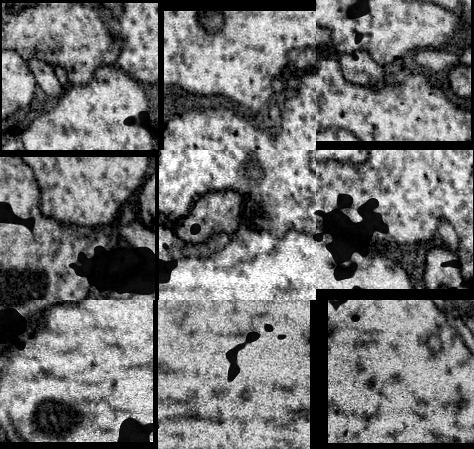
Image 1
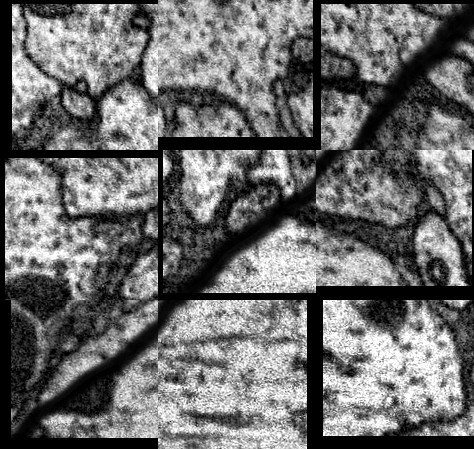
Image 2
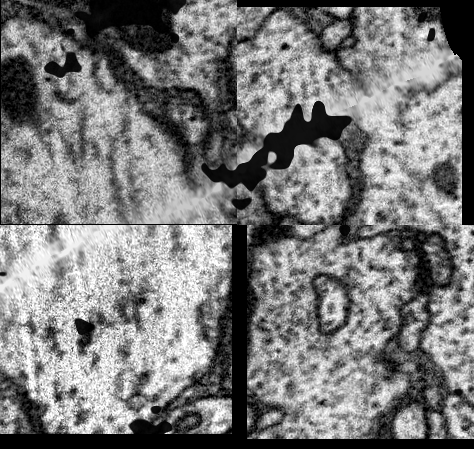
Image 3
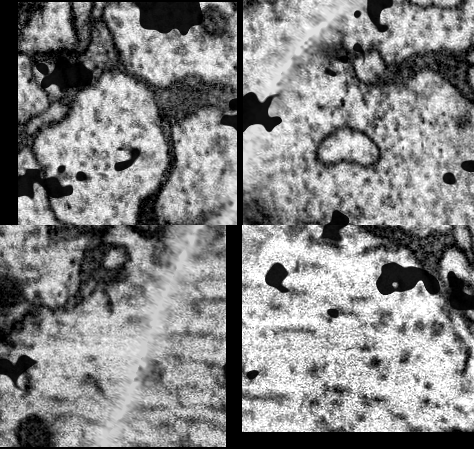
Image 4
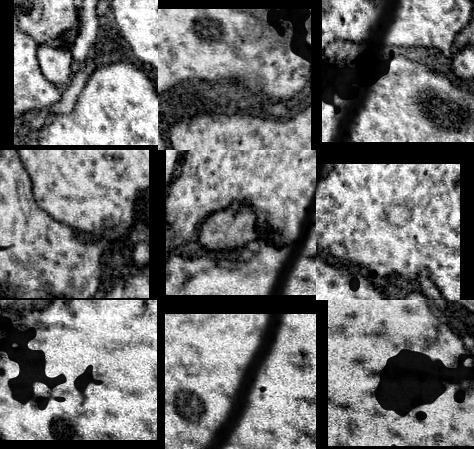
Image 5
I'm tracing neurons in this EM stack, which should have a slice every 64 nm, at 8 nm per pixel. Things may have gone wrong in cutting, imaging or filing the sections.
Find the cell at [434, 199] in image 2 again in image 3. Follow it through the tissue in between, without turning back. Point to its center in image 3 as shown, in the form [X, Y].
[268, 419]

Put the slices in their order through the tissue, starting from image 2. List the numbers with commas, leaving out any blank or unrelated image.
2, 3, 1, 4, 5

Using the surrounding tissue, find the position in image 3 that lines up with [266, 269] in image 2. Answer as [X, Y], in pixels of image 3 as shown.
[175, 256]

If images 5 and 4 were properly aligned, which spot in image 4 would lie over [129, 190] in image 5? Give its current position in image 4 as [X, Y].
[137, 195]

